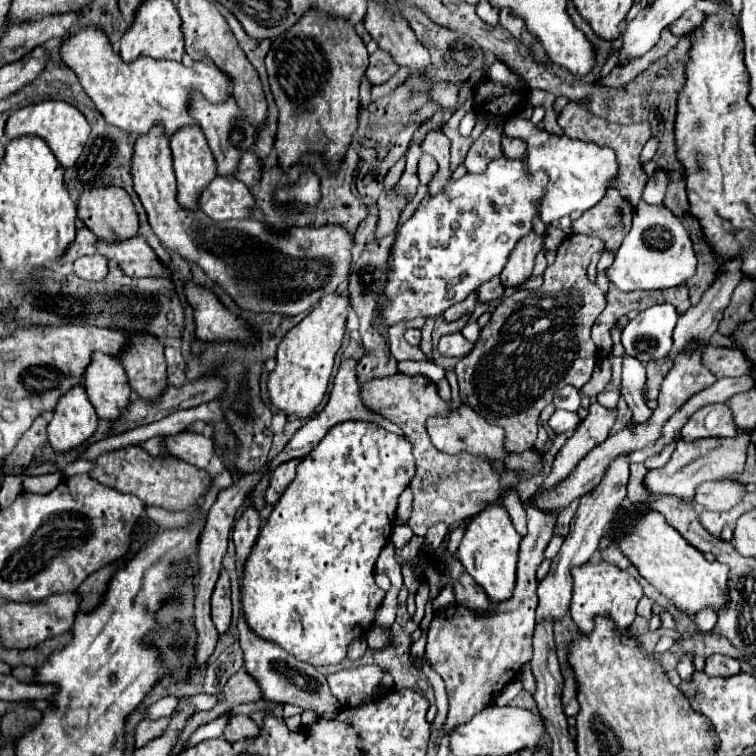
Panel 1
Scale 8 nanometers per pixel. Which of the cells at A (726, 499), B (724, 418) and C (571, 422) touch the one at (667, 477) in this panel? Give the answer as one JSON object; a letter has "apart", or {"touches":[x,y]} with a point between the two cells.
{"A":{"touches":[705,481]},"B":{"touches":[706,438]},"C":"apart"}

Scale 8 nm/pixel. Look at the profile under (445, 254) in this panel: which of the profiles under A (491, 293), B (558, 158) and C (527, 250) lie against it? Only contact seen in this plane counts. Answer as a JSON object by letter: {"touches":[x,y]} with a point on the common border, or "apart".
{"A":{"touches":[487,281]},"B":{"touches":[547,176]},"C":{"touches":[512,251]}}

